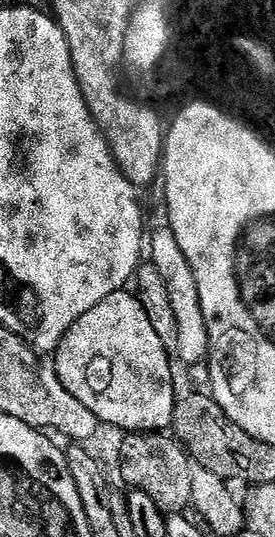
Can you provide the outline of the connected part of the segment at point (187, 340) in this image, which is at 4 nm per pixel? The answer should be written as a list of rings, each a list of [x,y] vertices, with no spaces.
[[[161,225],[151,237],[151,256],[149,261],[159,270],[167,286],[167,293],[171,302],[171,309],[175,312],[177,329],[177,345],[175,355],[187,365],[193,365],[208,356],[209,334],[203,319],[202,303],[199,301],[198,286],[195,285],[194,271],[190,263],[179,248],[175,233],[167,225]]]

